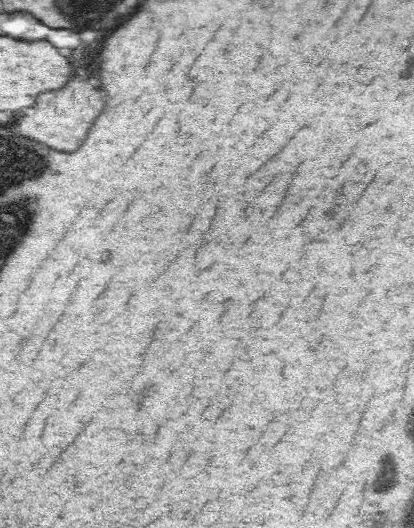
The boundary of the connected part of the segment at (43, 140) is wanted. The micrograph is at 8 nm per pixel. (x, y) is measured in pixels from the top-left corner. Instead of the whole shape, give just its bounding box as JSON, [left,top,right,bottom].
[17,83,103,153]

